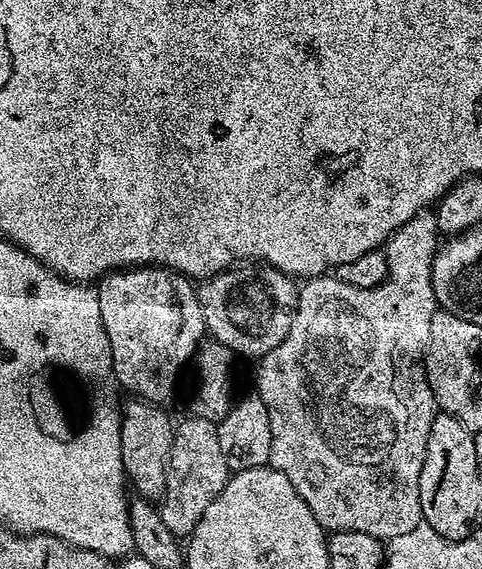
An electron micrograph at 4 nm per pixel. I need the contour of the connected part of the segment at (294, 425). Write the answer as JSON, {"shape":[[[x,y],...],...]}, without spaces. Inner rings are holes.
{"shape":[[[425,211],[416,215],[414,219],[407,221],[406,224],[390,238],[391,244],[389,244],[386,249],[388,254],[388,277],[378,287],[370,287],[369,289],[350,287],[346,283],[342,283],[334,275],[321,275],[305,280],[298,289],[296,314],[290,323],[290,331],[286,335],[286,339],[282,339],[282,343],[278,343],[278,347],[274,347],[274,351],[270,351],[265,357],[259,358],[257,365],[260,366],[256,369],[256,389],[254,389],[254,393],[255,396],[262,399],[262,403],[266,403],[266,411],[270,411],[270,435],[272,436],[270,439],[271,468],[277,469],[282,475],[286,475],[286,479],[290,479],[290,483],[294,483],[294,491],[298,491],[298,495],[302,495],[302,499],[306,503],[306,507],[310,507],[314,519],[318,519],[318,523],[326,531],[331,531],[332,533],[354,531],[355,533],[370,535],[371,537],[391,539],[398,535],[405,535],[406,532],[414,530],[414,527],[418,527],[422,521],[422,503],[420,502],[418,479],[422,475],[422,463],[426,459],[426,439],[430,439],[430,427],[434,423],[434,419],[438,412],[438,406],[434,399],[434,395],[430,391],[430,383],[428,382],[428,376],[424,370],[424,354],[428,352],[428,344],[430,343],[430,319],[434,319],[434,315],[438,312],[434,287],[432,286],[432,260],[436,258],[436,250],[438,248],[438,240],[436,241],[436,237],[438,238],[439,233],[440,228],[436,222],[435,212]]]}

